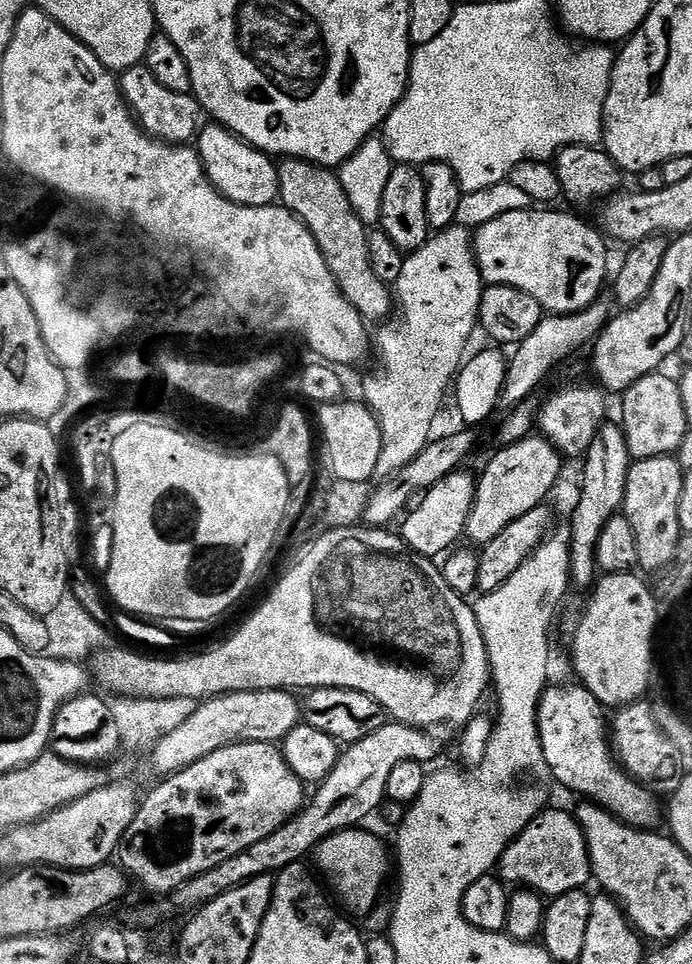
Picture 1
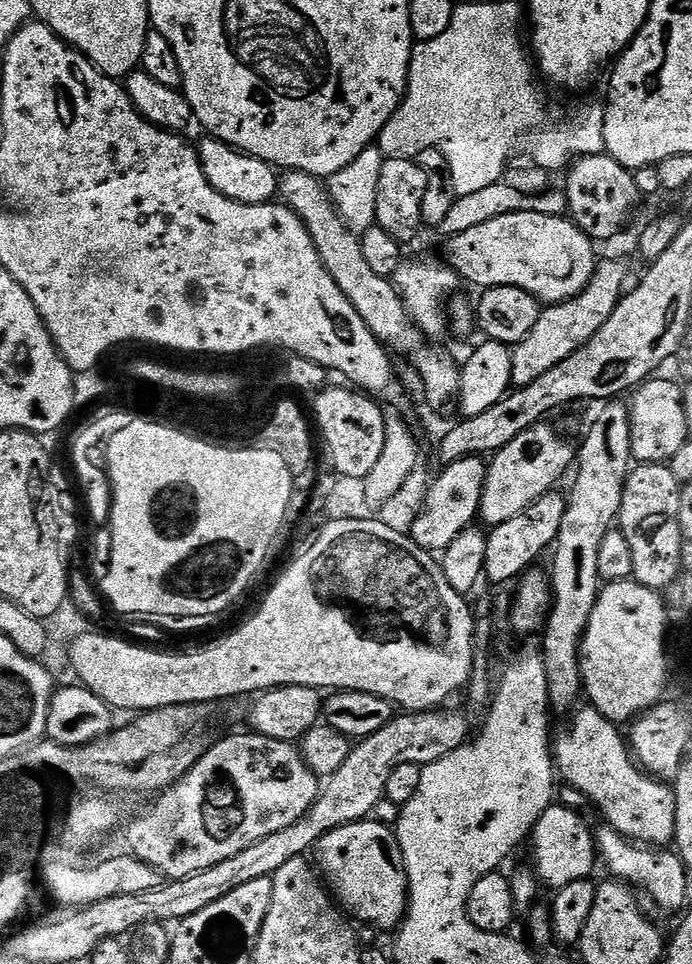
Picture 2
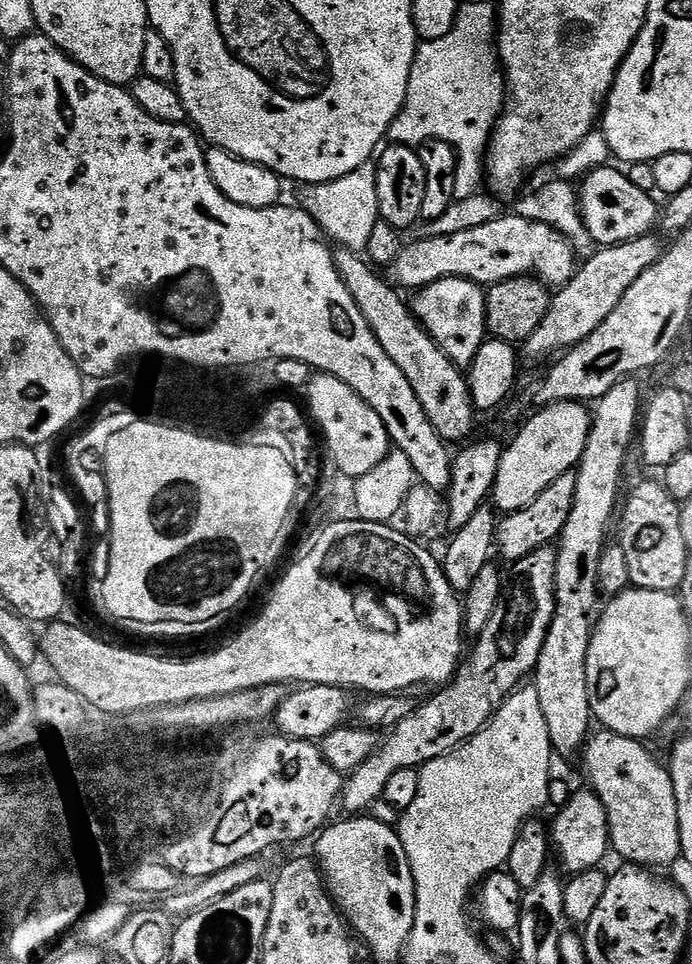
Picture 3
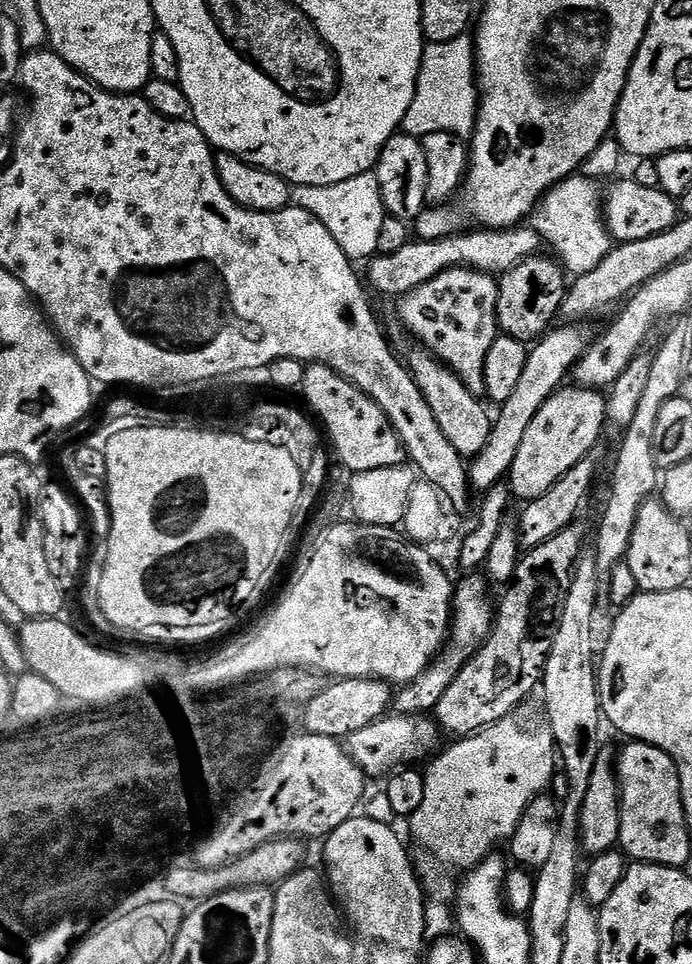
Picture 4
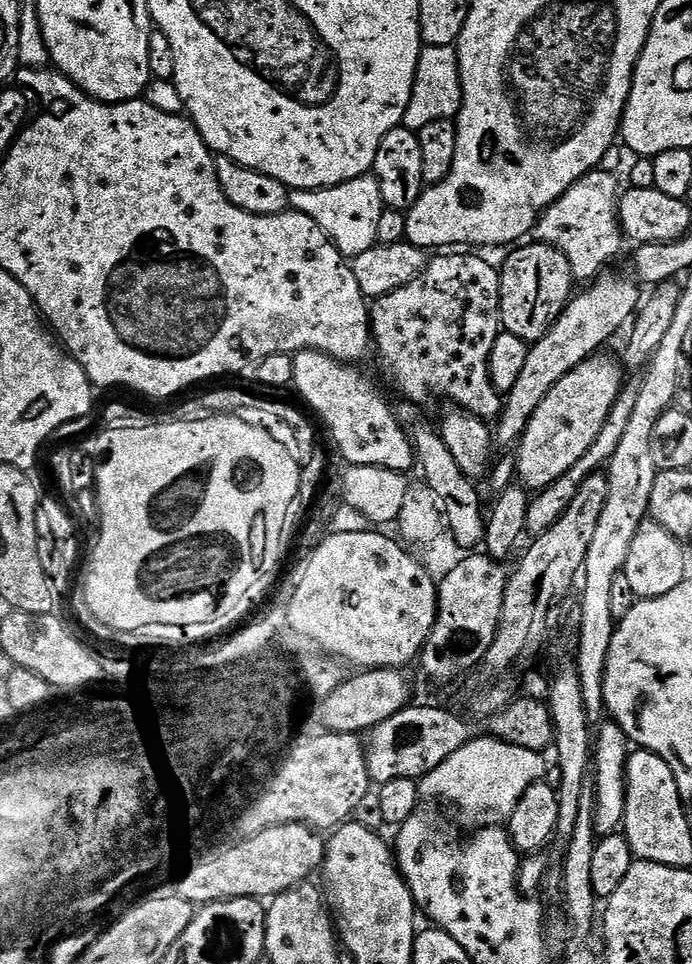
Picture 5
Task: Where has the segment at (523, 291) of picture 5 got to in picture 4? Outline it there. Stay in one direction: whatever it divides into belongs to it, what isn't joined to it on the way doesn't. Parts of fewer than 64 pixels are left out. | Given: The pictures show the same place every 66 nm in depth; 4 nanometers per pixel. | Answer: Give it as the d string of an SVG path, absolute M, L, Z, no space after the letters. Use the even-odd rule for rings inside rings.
M544 255L527 256L499 277L496 323L503 335L532 342L545 335L553 327L552 319L560 316L566 291L566 273L551 255Z

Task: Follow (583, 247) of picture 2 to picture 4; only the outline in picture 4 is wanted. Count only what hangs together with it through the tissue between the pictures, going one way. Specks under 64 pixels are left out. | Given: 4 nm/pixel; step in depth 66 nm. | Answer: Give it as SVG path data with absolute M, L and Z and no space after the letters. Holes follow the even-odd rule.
M517 226L507 230L472 231L476 232L470 233L469 236L463 236L463 234L447 236L444 240L417 239L415 242L406 243L400 250L395 250L393 253L384 256L379 254L373 256L366 264L366 268L368 268L368 280L366 276L367 287L371 291L373 288L374 291L381 292L384 296L399 298L405 296L410 290L422 286L422 282L430 282L430 278L442 274L448 268L476 268L480 272L503 274L509 272L515 264L522 262L527 256L537 255L542 248L540 235L531 226Z

